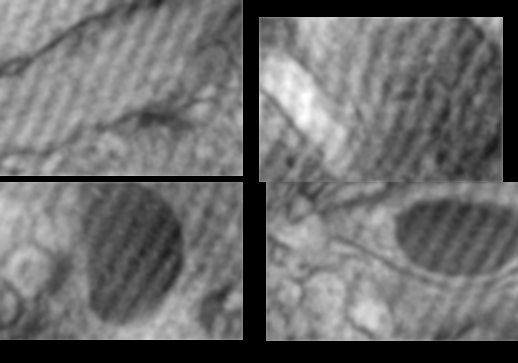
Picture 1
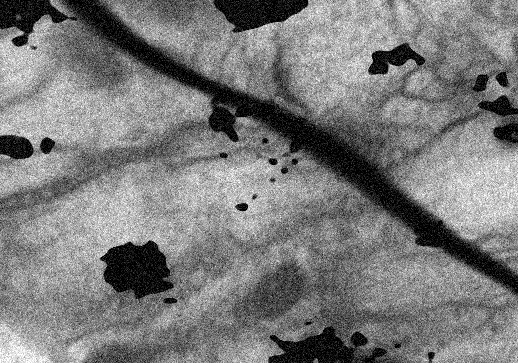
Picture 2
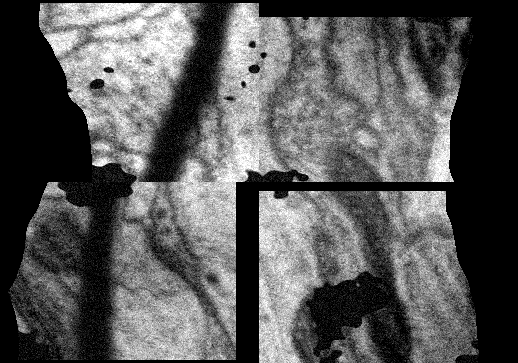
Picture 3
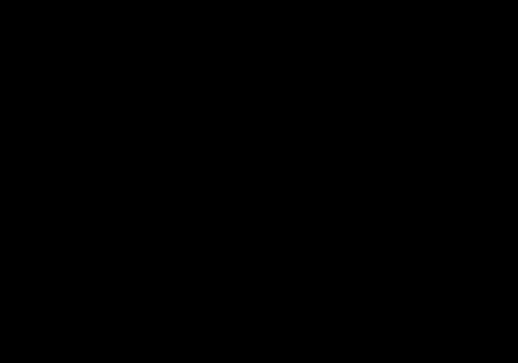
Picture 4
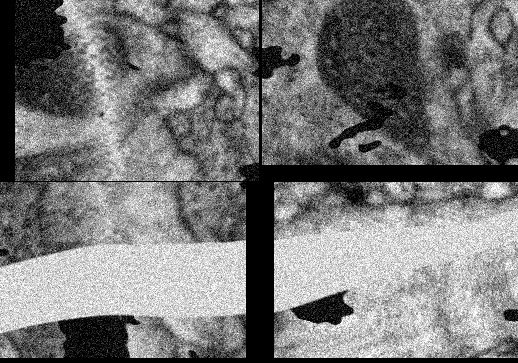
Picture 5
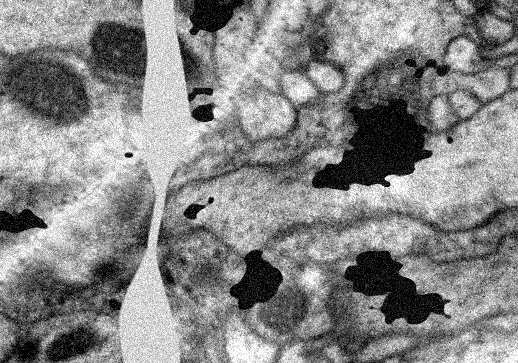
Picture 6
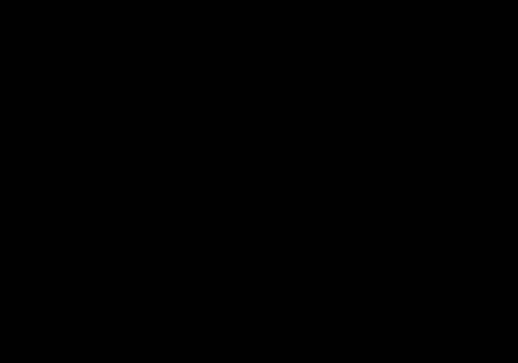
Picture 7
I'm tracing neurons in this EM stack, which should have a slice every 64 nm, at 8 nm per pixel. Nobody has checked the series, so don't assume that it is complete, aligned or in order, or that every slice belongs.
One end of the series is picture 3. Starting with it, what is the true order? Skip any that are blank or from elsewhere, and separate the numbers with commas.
3, 2, 6, 1, 5

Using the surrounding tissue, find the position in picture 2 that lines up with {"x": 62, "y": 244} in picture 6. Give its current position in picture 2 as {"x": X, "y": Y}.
{"x": 99, "y": 233}

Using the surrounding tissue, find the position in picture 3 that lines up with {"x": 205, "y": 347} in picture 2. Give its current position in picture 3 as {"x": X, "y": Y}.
{"x": 396, "y": 258}

